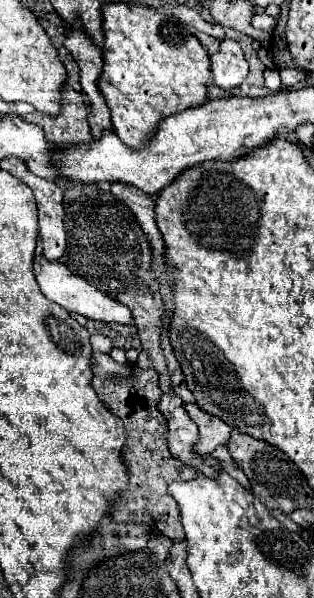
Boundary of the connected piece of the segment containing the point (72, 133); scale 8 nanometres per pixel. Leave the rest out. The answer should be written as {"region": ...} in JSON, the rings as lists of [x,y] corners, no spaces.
{"region":[[[64,86],[62,90],[62,112],[56,116],[50,114],[26,114],[24,120],[38,124],[46,138],[56,144],[78,144],[92,140],[90,126],[88,126],[88,106],[82,100],[82,94]]]}

